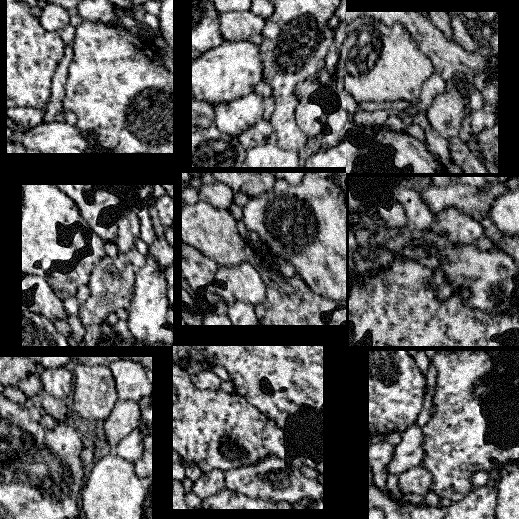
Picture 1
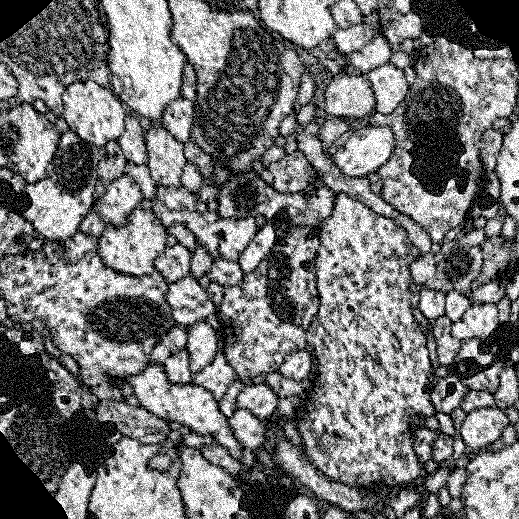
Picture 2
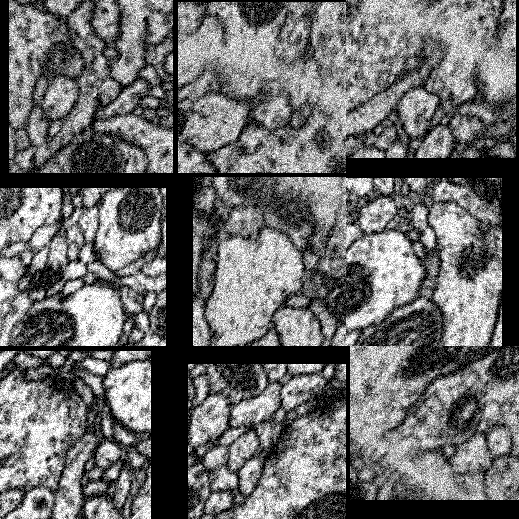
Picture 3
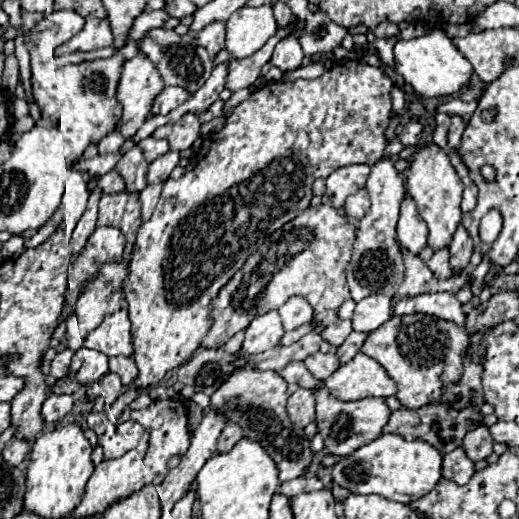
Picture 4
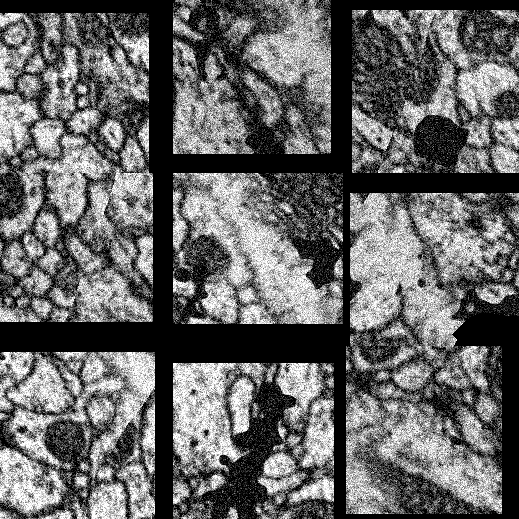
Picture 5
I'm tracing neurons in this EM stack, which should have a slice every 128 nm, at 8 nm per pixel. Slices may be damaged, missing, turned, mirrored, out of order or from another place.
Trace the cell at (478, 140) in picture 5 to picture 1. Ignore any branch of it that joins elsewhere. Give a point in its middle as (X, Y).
(58, 384)

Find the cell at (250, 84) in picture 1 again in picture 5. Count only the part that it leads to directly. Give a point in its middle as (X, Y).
(44, 392)

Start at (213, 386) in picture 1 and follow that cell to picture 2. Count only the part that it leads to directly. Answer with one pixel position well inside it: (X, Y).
(298, 365)

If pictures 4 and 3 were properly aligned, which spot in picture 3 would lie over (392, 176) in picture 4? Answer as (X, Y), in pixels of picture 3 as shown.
(74, 508)

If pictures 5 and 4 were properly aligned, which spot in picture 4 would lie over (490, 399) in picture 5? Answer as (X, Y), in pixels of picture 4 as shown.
(223, 94)

